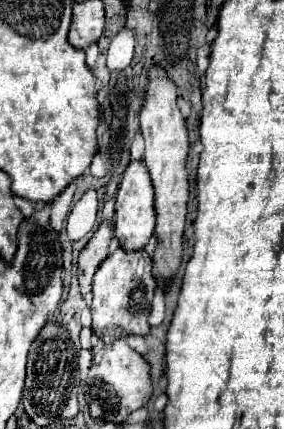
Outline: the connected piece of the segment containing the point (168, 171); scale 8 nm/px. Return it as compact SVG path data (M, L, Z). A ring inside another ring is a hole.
M150 66L146 80L146 100L140 112L140 130L146 140L144 162L150 170L150 178L156 192L156 238L158 250L154 252L154 276L160 282L170 280L176 274L176 268L182 258L182 234L186 224L186 202L188 202L188 174L186 174L186 156L188 156L188 134L186 122L178 108L178 92L168 72L162 66Z

